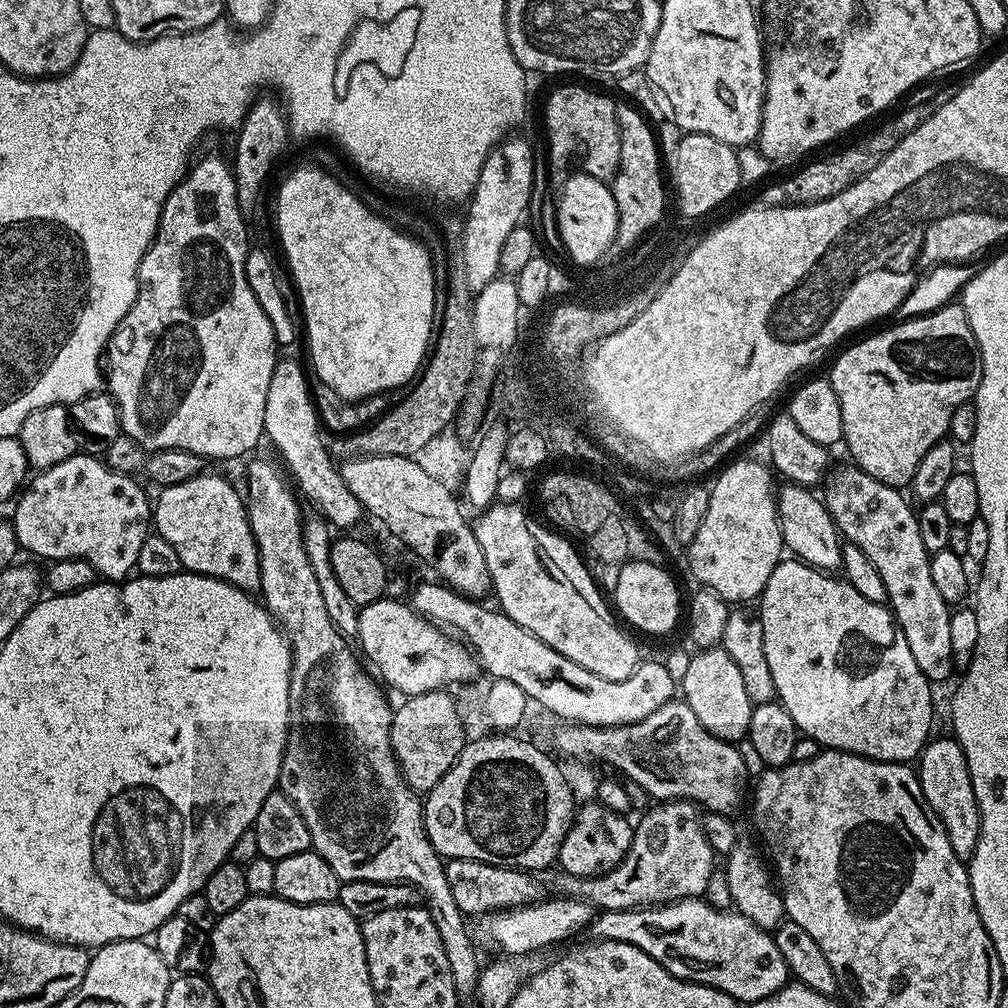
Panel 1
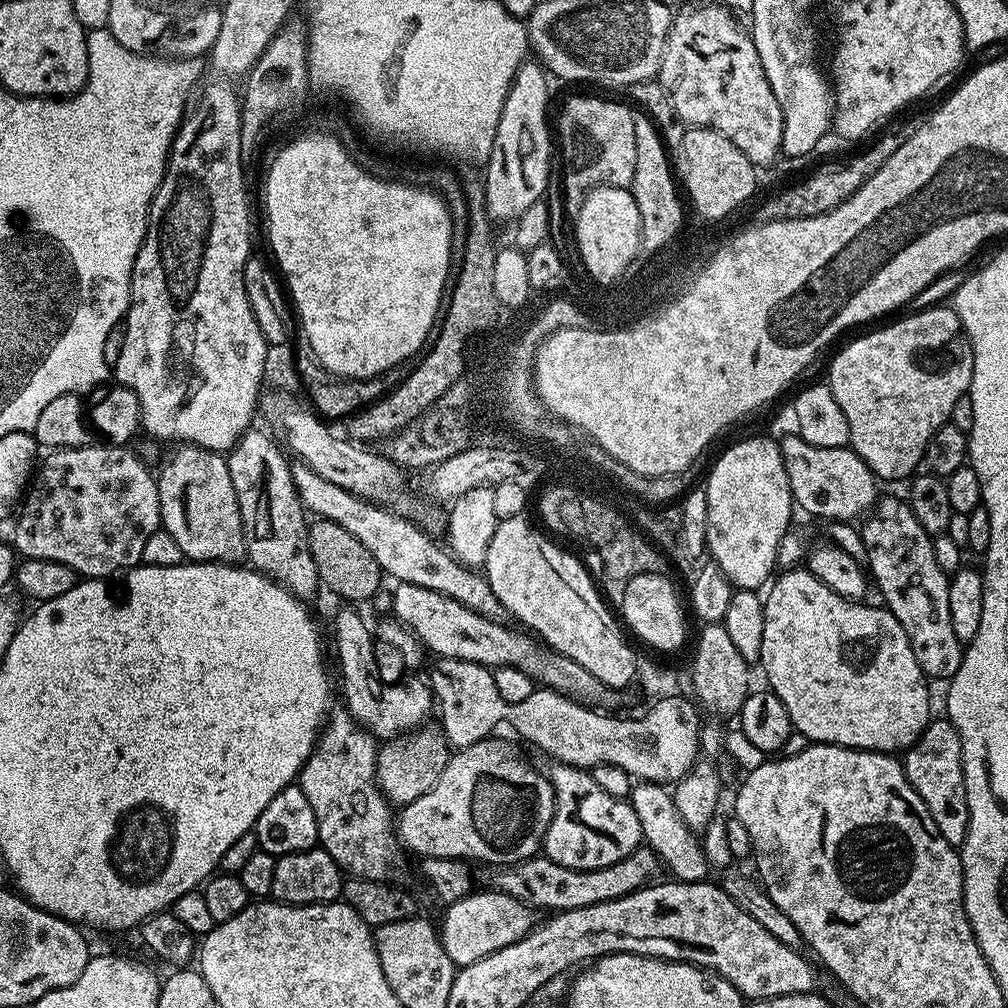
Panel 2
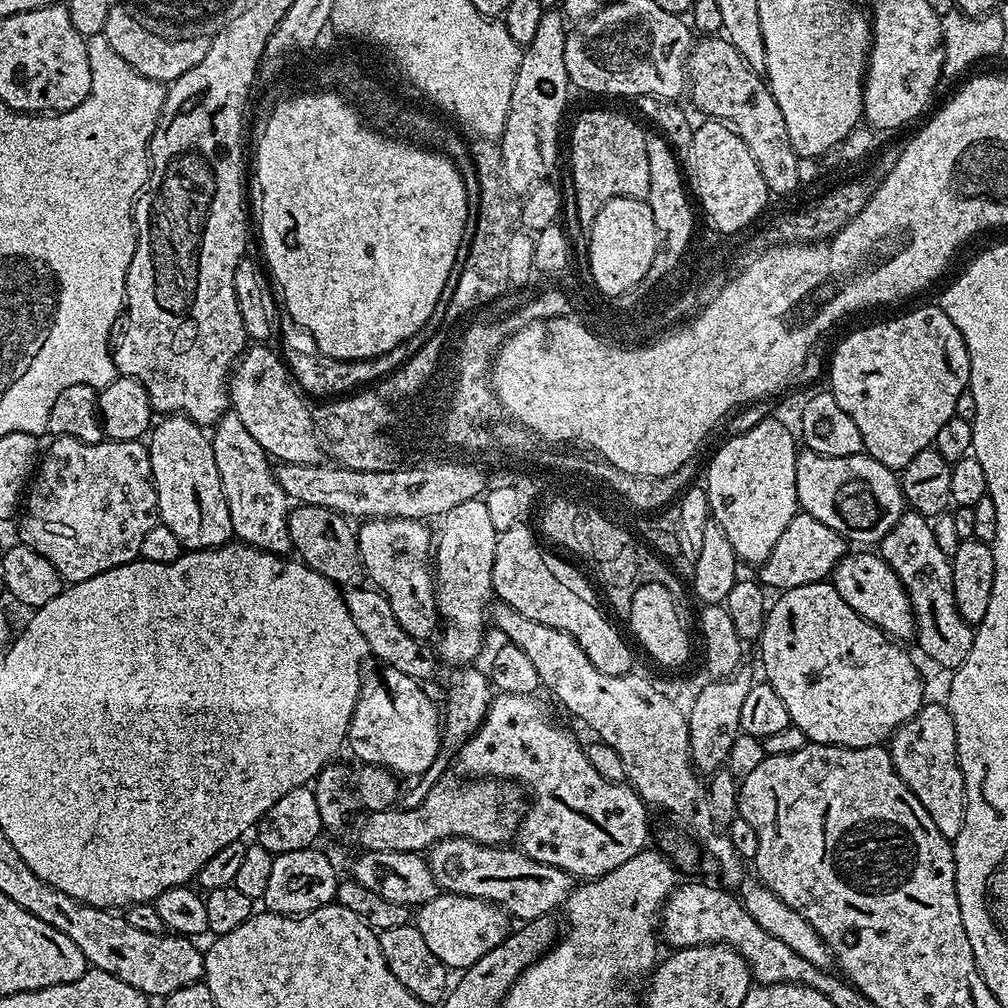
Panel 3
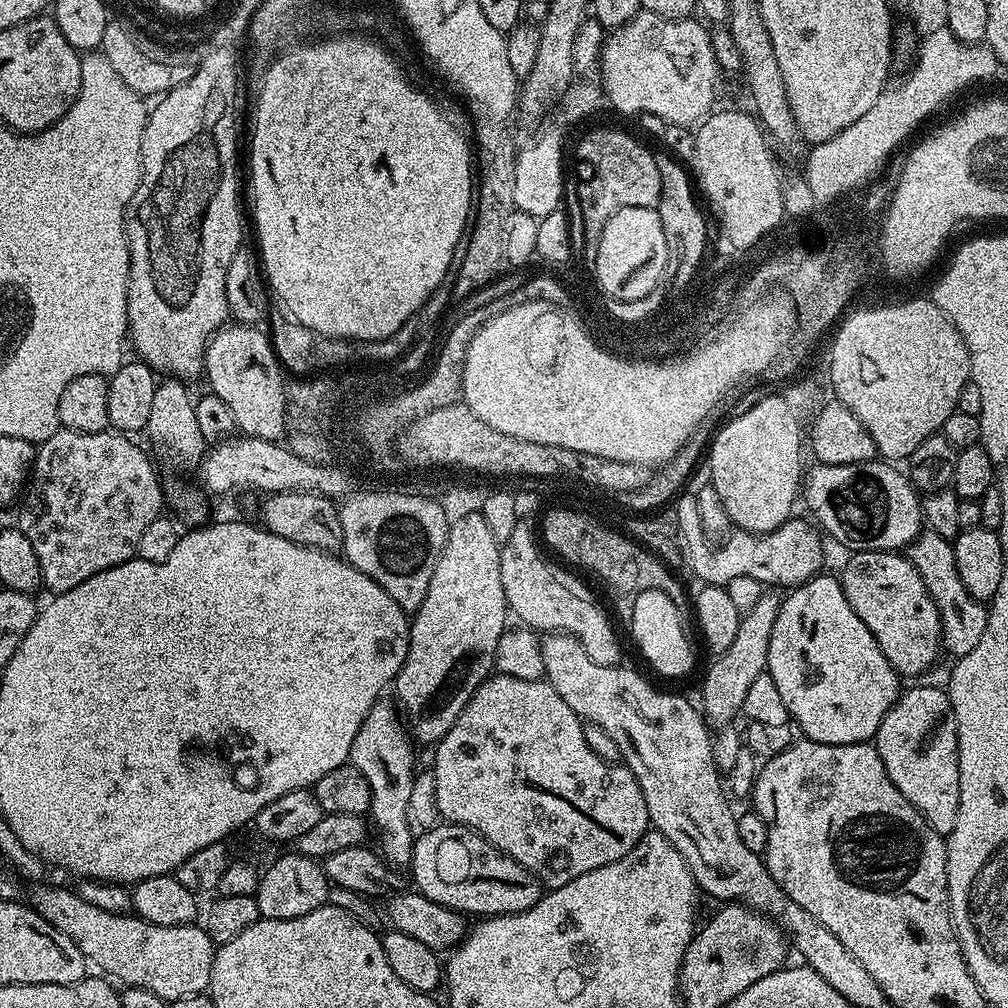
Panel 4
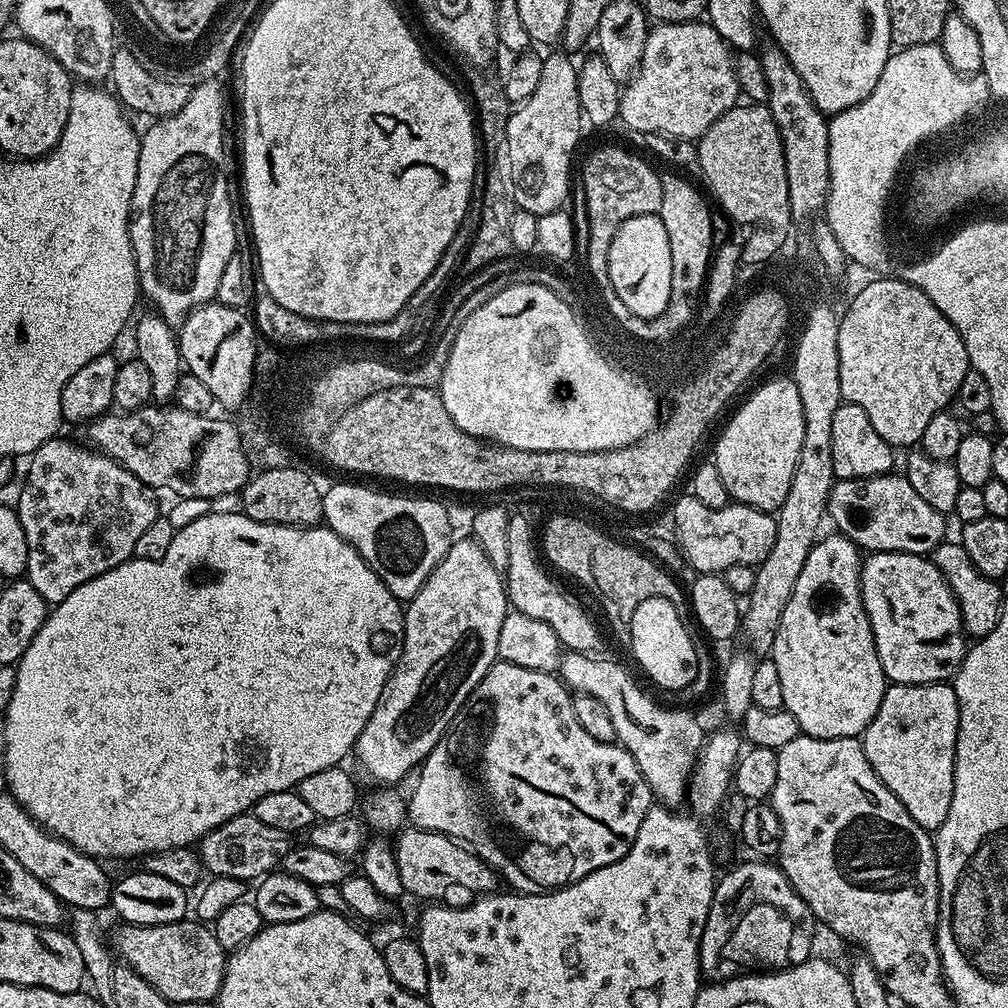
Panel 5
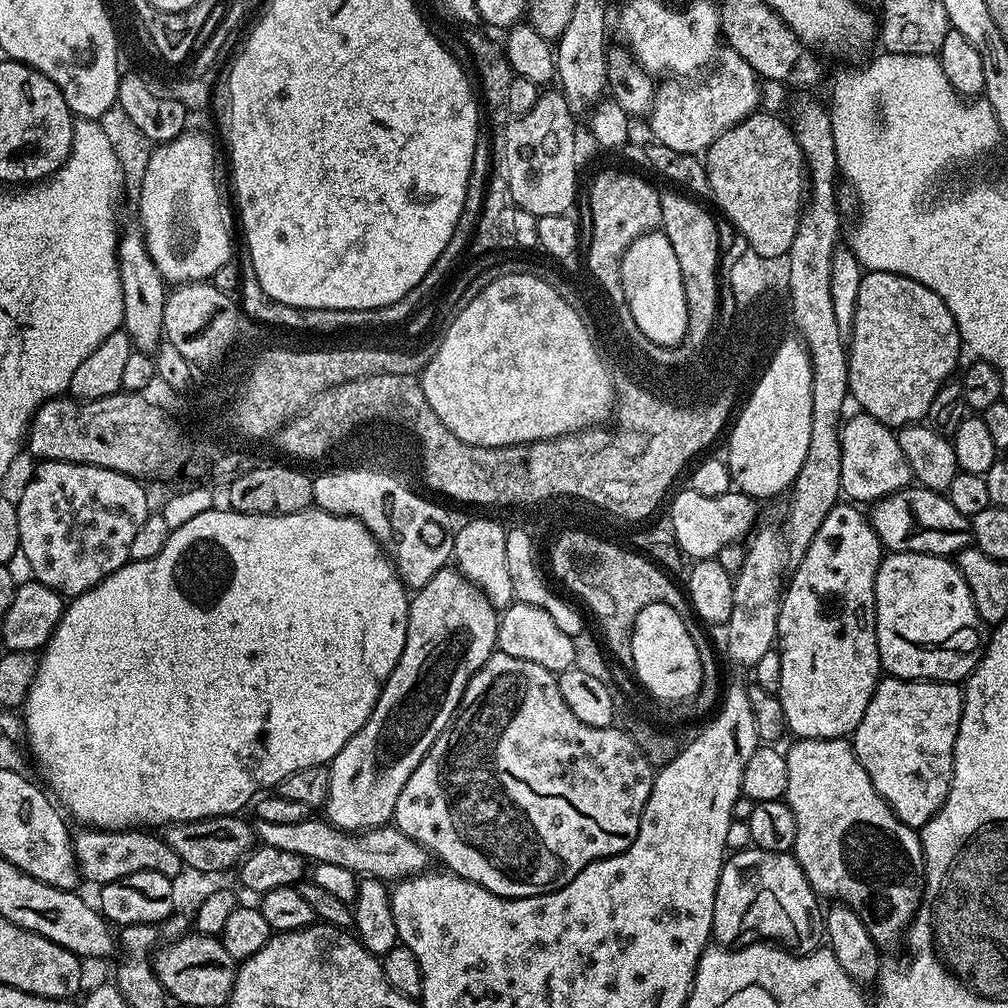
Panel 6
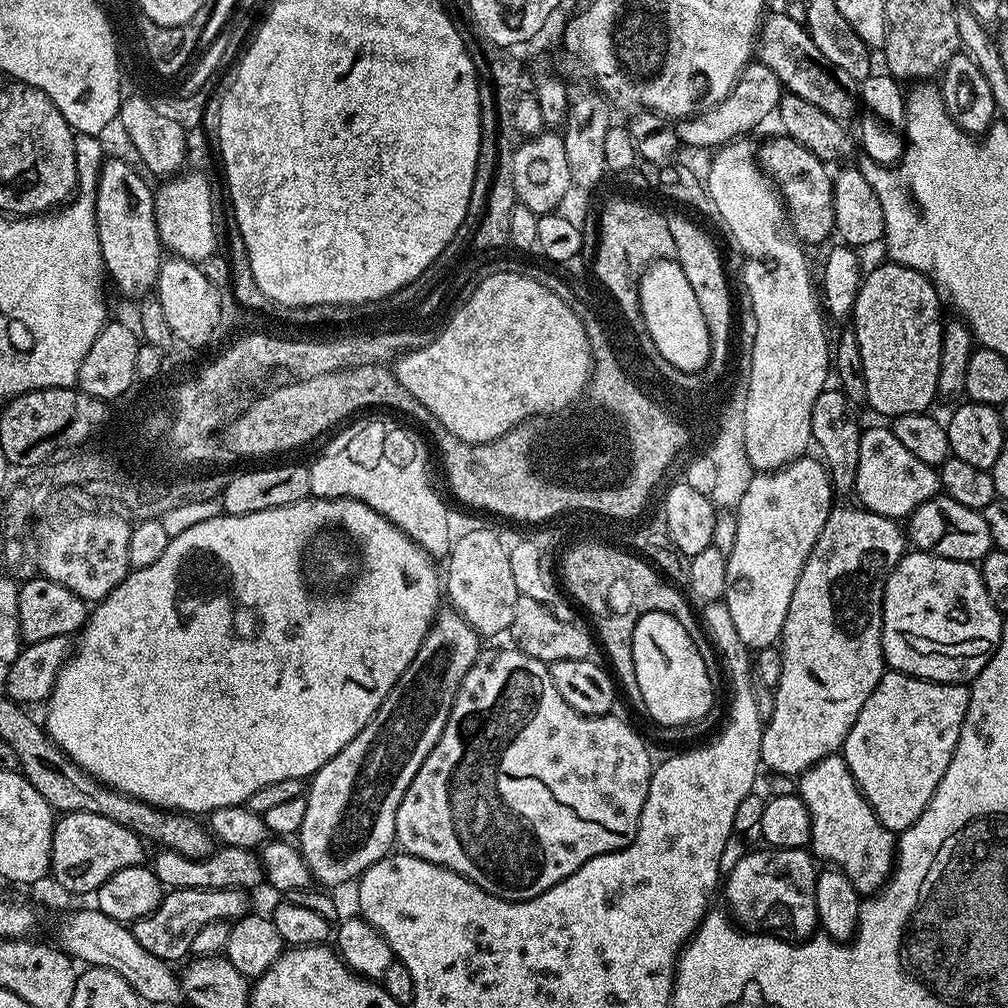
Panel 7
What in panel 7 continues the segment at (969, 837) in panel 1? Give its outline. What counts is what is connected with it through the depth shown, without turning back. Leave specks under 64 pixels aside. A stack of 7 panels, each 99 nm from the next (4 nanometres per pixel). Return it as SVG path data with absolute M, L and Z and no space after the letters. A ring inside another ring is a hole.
M888 670L878 686L874 686L870 698L866 698L866 706L862 706L854 726L850 726L850 734L844 739L842 749L844 761L878 822L893 834L914 826L922 810L926 810L934 790L938 790L938 782L942 782L942 774L946 774L946 766L950 766L960 727L966 718L968 694L969 689L963 684L935 684L932 680L920 680L905 672Z

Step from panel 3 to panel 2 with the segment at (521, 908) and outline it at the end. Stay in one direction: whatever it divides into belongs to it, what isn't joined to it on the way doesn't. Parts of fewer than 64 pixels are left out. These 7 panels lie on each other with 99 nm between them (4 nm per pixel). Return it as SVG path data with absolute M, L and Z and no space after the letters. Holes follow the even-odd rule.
M647 846L637 848L626 859L614 862L614 866L581 872L570 866L562 866L543 854L537 854L531 860L523 860L517 864L498 864L489 867L487 883L493 889L514 897L533 910L552 908L548 910L558 913L629 896L632 892L645 887L655 877L652 875L655 874L656 868L658 869L658 857Z

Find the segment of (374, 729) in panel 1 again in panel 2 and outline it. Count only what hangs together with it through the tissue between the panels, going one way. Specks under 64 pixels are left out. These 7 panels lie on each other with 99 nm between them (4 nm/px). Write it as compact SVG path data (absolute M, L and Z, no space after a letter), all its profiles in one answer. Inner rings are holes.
M255 430L243 432L238 443L226 456L230 478L234 482L234 494L238 498L238 510L242 514L246 560L257 572L263 572L270 579L278 581L296 596L309 598L308 596L315 594L316 588L321 587L318 570L314 566L314 554L310 554L308 541L310 520L292 481L292 464L289 457L282 451L281 445L267 431L264 432ZM346 710L329 715L315 748L302 766L298 783L306 802L314 809L318 822L319 847L334 858L334 862L349 877L361 880L384 880L396 860L398 837L394 831L394 808L376 784L376 753L378 741L372 733L361 728Z

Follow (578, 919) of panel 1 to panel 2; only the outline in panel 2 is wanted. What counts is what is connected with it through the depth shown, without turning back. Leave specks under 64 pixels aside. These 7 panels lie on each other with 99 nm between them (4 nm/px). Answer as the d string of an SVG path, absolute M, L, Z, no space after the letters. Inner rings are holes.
M486 888L484 892L473 891L447 905L444 911L438 931L447 956L460 968L520 941L536 920L533 909L528 905L493 888Z

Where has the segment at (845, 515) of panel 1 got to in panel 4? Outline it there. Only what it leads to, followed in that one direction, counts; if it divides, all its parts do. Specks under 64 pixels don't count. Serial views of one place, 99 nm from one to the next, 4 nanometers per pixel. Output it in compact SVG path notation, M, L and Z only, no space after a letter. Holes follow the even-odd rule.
M924 530L908 545L906 555L914 570L918 570L922 582L926 582L926 590L930 598L934 598L934 606L938 606L943 651L949 652L952 658L970 654L970 650L978 646L988 625L989 605L975 600L966 590L966 586L962 586L958 562L954 562L952 541L942 538L934 531Z

